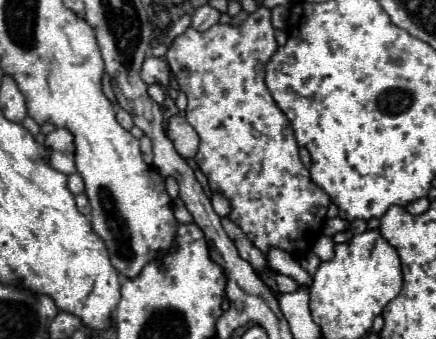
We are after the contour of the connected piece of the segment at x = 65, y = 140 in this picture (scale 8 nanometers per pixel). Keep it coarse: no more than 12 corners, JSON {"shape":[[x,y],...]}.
{"shape":[[66,128],[46,136],[50,166],[74,174],[74,136]]}

